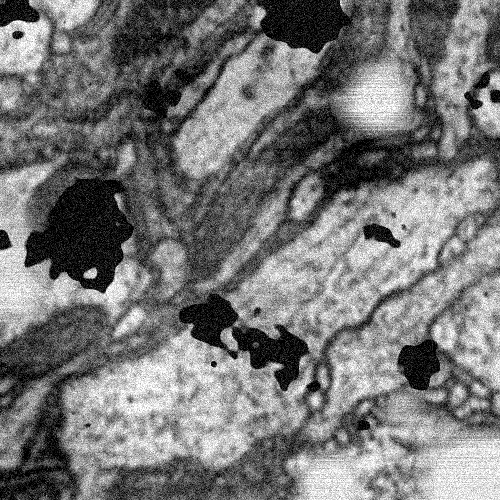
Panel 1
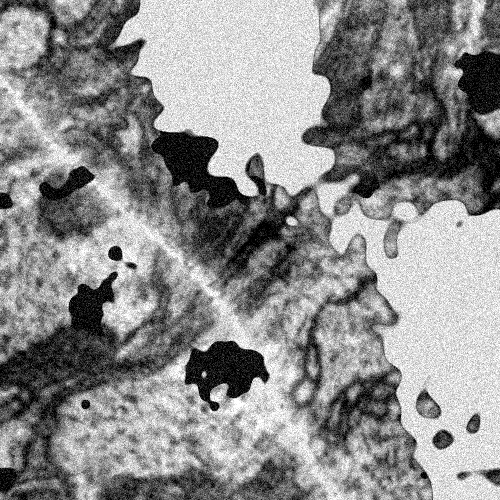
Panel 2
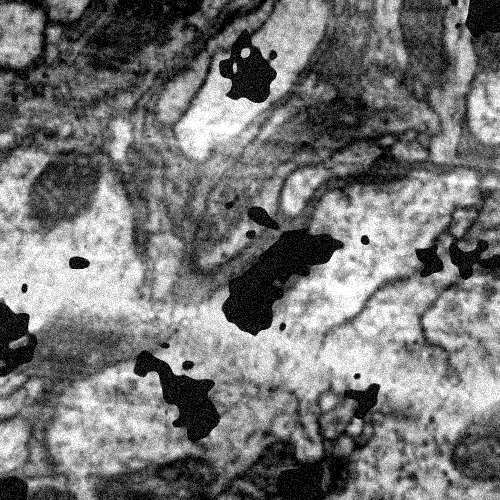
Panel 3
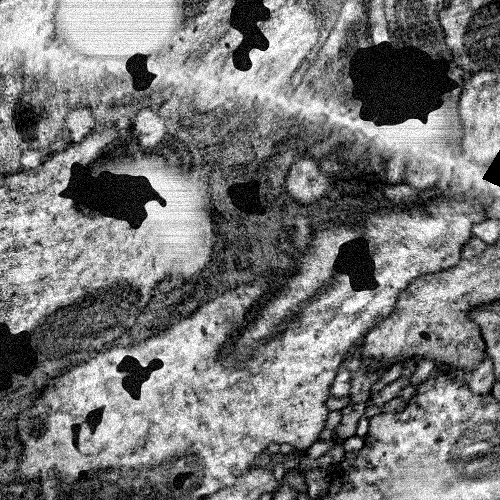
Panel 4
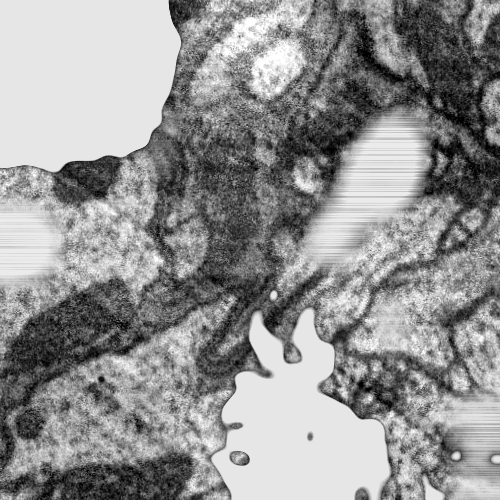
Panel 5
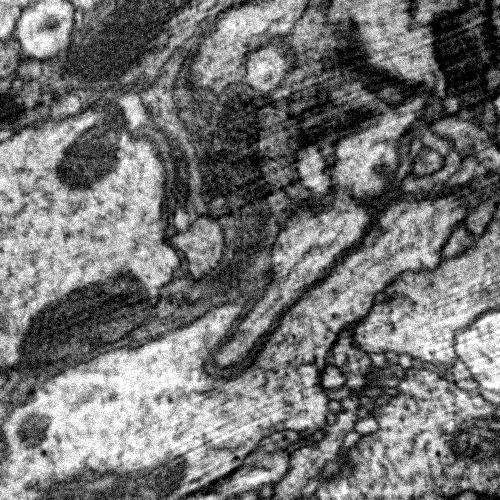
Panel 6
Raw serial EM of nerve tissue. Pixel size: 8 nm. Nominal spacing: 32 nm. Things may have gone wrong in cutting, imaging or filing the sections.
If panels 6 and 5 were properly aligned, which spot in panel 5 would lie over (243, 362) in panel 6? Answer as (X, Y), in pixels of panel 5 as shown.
(232, 365)

